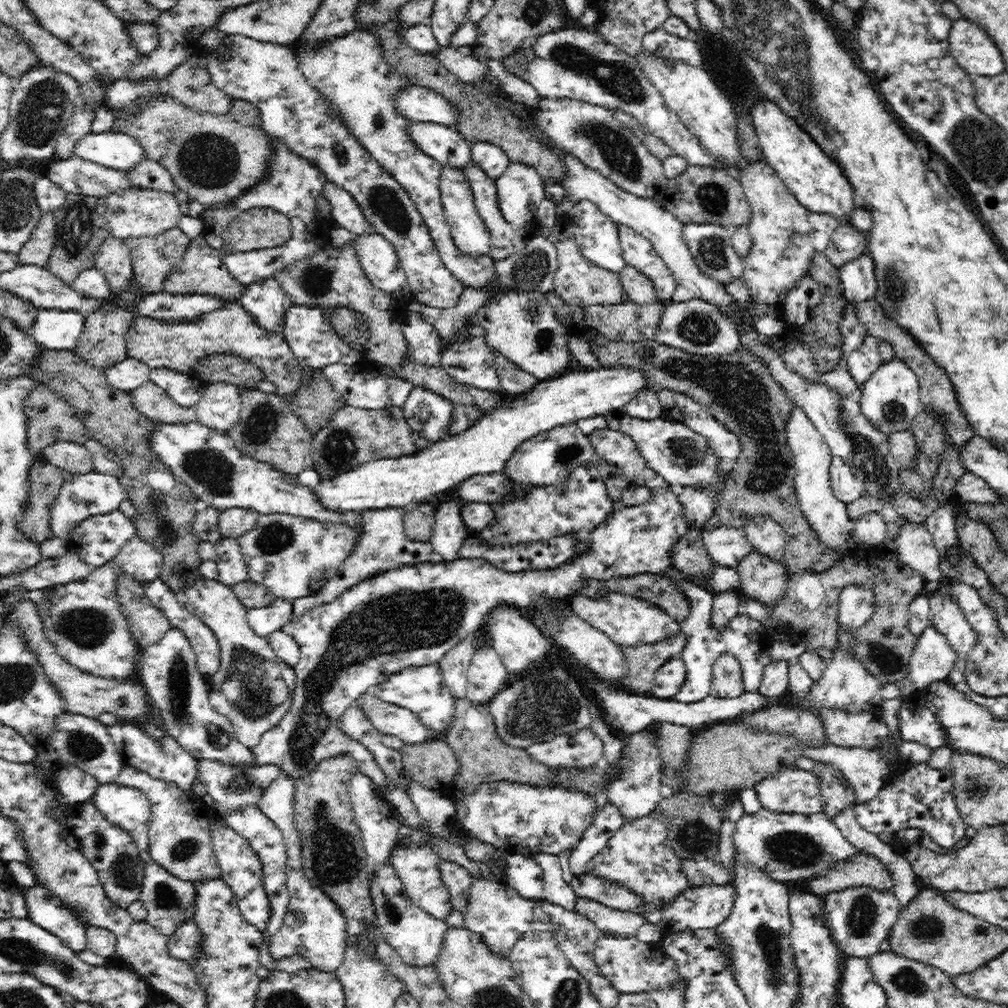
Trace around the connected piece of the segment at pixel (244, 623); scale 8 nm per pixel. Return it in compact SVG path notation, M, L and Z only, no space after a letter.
M208 577L194 581L190 587L177 592L177 596L188 611L194 613L202 623L212 629L219 643L220 668L209 677L211 686L209 701L211 705L216 709L216 712L229 720L233 733L239 738L240 742L250 748L256 746L264 732L276 727L280 720L284 718L284 714L290 710L292 696L294 696L294 690L296 690L294 666L288 665L286 661L276 656L266 638L257 636L248 623L247 609L268 606L276 600L276 596L265 586L252 582L250 579L229 586L222 584L219 580L208 579Z

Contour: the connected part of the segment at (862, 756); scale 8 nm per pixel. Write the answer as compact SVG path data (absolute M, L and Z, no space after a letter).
M836 744L827 745L820 748L804 747L800 754L802 757L812 758L820 763L828 763L840 769L844 773L844 777L848 779L848 783L855 788L856 803L862 804L872 800L876 793L884 785L884 780L892 773L890 761L886 757L880 755L878 749L864 749L862 747L841 747Z

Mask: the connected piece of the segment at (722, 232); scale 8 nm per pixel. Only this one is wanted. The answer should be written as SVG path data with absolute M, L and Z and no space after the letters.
M683 223L681 234L685 243L688 245L694 262L699 269L710 278L725 285L732 279L743 278L743 259L734 250L731 243L731 228L719 224L708 223Z

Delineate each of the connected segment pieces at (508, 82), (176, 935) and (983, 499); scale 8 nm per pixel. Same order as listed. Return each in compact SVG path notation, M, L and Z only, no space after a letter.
M476 56L476 59L482 63L492 64L492 68L496 68L496 76L500 76L501 88L510 95L512 100L532 108L542 100L543 96L538 93L538 89L505 69L501 61L482 58L482 56Z
M182 921L169 936L168 950L170 956L179 961L190 962L200 952L202 936L197 924L193 921Z
M967 472L961 476L955 484L955 495L959 501L966 503L999 505L1001 502L1001 495L995 492L994 488L990 488L984 479L972 472Z

